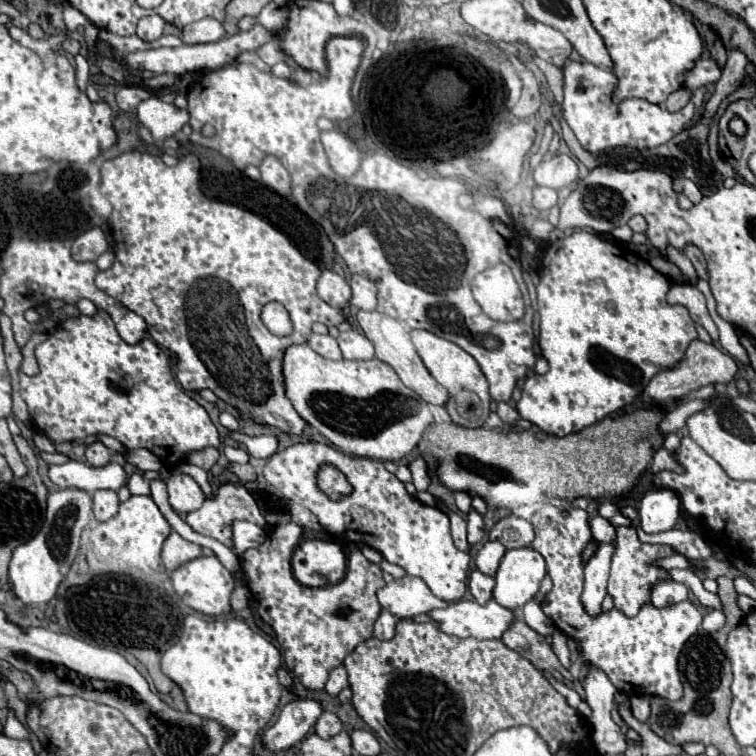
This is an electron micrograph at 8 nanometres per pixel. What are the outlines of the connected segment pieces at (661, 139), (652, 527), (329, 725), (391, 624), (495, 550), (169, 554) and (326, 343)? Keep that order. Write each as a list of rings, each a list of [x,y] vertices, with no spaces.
[[[568,62],[562,66],[562,74],[564,74],[562,78],[564,100],[562,104],[552,106],[552,114],[558,120],[562,118],[566,120],[566,124],[572,128],[582,148],[588,152],[612,150],[620,146],[630,146],[634,150],[656,148],[660,144],[666,144],[684,128],[688,128],[696,112],[694,102],[688,102],[680,112],[668,112],[640,98],[626,100],[618,112],[618,106],[610,98],[612,90],[616,88],[616,76],[610,70],[598,68],[590,62],[572,62],[572,64]]]
[[[656,488],[646,492],[640,502],[640,528],[648,534],[670,530],[680,518],[680,498],[668,488]]]
[[[324,712],[324,714],[318,718],[316,726],[314,726],[314,732],[316,732],[318,736],[322,736],[322,738],[332,738],[332,736],[336,736],[340,730],[342,730],[342,722],[340,722],[340,718],[338,718],[334,712]]]
[[[382,610],[380,618],[374,624],[374,636],[378,640],[392,640],[394,638],[394,628],[396,628],[396,616],[390,614],[388,610]]]
[[[488,540],[488,542],[480,548],[480,552],[478,552],[478,556],[476,556],[476,568],[478,568],[480,572],[488,574],[488,576],[494,576],[496,570],[498,570],[498,566],[500,566],[500,560],[502,560],[504,552],[506,552],[506,548],[504,548],[502,544]]]
[[[170,532],[170,536],[166,538],[166,542],[164,542],[164,546],[162,546],[162,562],[164,562],[164,566],[172,572],[172,570],[176,570],[178,566],[182,566],[182,564],[186,564],[188,560],[194,560],[194,558],[198,558],[198,556],[208,556],[208,554],[212,554],[210,550],[206,550],[206,548],[200,548],[200,546],[196,546],[196,544],[192,544],[192,542],[188,542],[188,540],[184,540],[178,532]]]
[[[318,336],[318,342],[314,344],[314,350],[322,352],[322,356],[330,358],[330,360],[340,360],[342,358],[338,342],[332,336]]]

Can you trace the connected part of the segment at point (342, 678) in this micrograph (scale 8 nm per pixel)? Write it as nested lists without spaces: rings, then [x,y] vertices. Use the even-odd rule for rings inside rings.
[[[338,666],[338,668],[334,668],[330,672],[330,678],[326,682],[326,692],[332,694],[332,696],[336,696],[344,688],[348,688],[348,672],[346,672],[344,666]]]

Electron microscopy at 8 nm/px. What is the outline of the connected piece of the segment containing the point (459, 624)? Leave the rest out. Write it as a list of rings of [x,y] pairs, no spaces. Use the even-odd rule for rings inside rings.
[[[458,600],[442,610],[428,612],[428,616],[444,634],[458,638],[474,636],[478,640],[500,638],[514,620],[514,612],[500,606],[496,600],[490,600],[484,606],[472,600]]]

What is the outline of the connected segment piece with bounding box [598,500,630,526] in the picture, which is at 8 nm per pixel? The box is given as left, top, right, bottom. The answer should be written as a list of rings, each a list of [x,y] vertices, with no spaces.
[[[604,500],[604,502],[600,502],[600,506],[598,506],[598,512],[608,520],[608,522],[612,522],[614,526],[622,526],[622,524],[630,524],[630,520],[626,520],[626,516],[622,516],[622,512],[620,512],[620,508],[616,506],[616,504],[612,504],[612,502],[608,502],[608,500]]]

